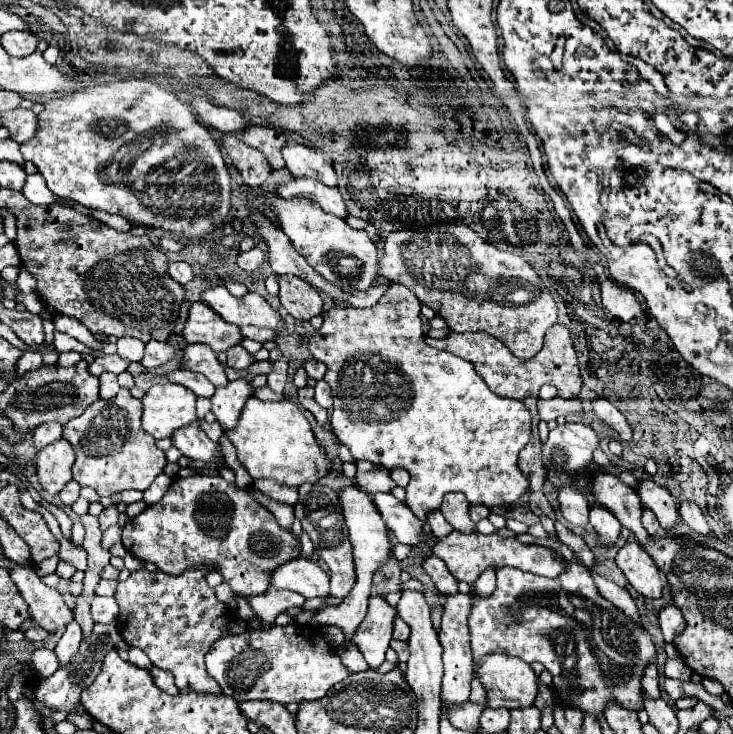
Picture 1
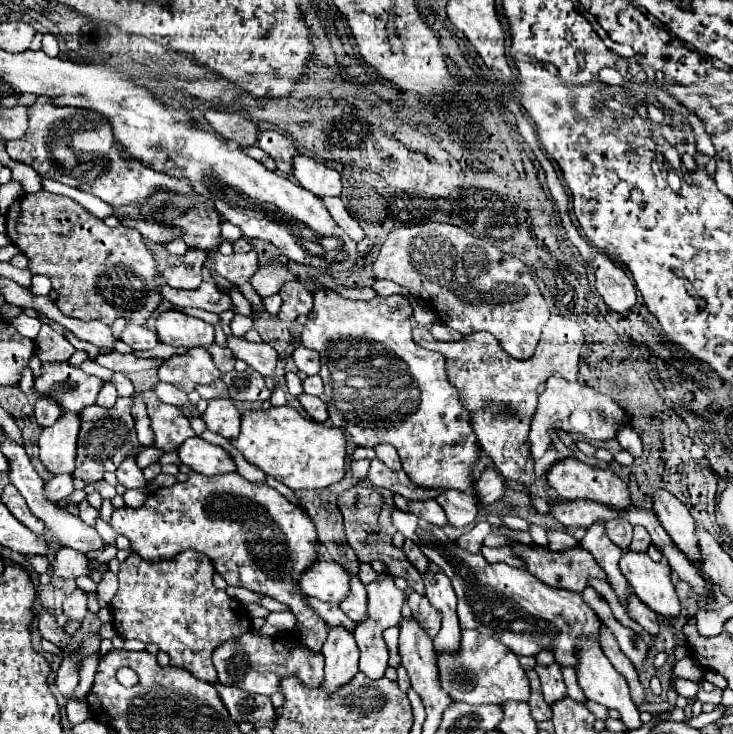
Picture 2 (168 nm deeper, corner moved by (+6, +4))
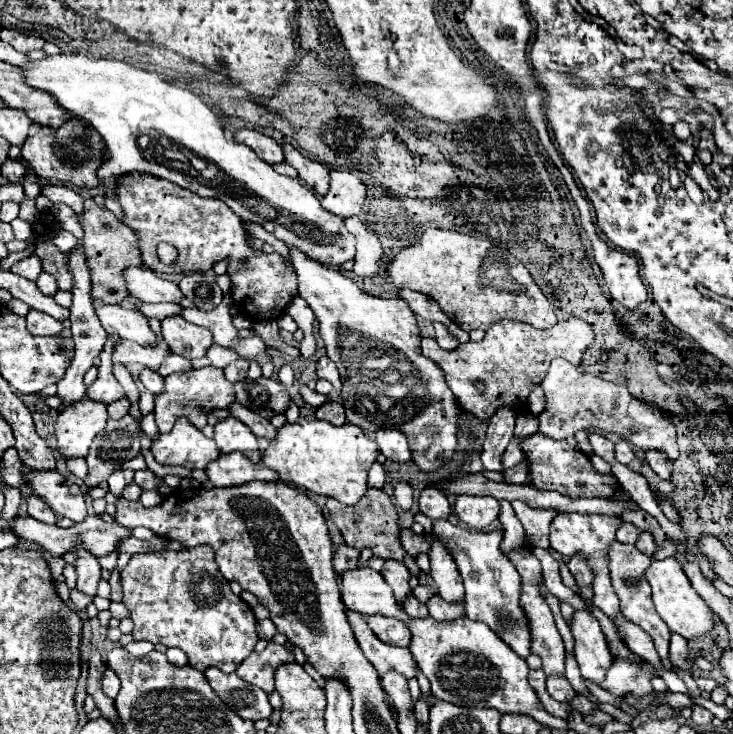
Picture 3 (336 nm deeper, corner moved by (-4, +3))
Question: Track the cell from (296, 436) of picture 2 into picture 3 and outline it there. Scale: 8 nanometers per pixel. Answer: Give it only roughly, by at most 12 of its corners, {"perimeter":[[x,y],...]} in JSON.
{"perimeter":[[300,418],[262,464],[356,504],[378,444],[350,422]]}

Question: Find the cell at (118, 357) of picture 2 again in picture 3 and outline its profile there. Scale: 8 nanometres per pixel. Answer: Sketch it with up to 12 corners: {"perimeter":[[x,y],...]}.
{"perimeter":[[168,354],[158,374],[194,370],[190,360]]}

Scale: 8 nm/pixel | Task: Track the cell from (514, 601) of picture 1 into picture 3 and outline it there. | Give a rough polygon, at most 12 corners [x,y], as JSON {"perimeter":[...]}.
{"perimeter":[[434,522],[466,588],[466,616],[518,656],[530,632],[502,532]]}

